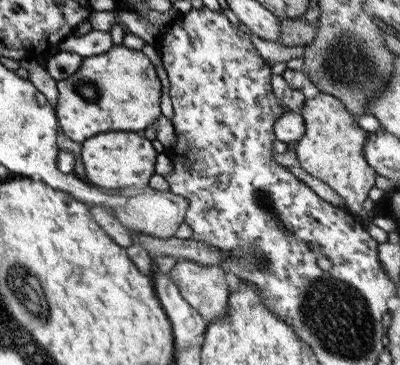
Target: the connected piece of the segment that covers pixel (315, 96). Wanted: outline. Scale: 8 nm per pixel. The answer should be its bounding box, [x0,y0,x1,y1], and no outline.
[295,92,377,220]

